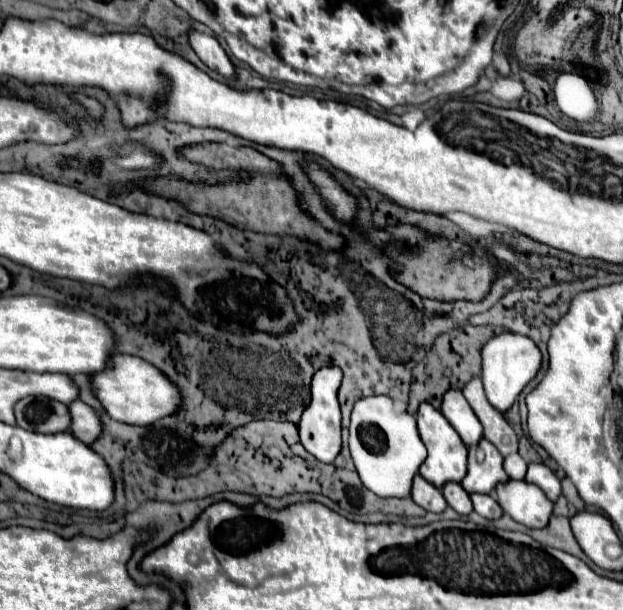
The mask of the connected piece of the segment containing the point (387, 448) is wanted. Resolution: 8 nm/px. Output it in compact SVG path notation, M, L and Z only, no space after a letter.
M385 395L363 397L353 407L349 433L351 457L363 485L379 497L409 497L411 481L427 455L417 433L415 417L407 411L397 411L393 401Z

